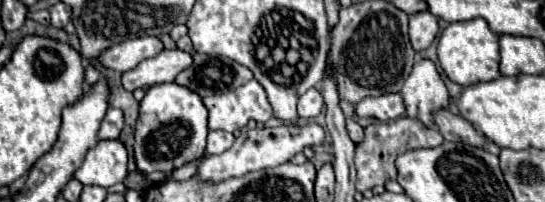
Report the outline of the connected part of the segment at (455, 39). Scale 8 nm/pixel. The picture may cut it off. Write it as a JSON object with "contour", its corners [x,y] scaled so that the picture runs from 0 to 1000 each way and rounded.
{"contour":[[[859,99],[859,109],[829,109],[807,168],[804,198],[804,297],[811,356],[844,426],[866,426],[877,406],[899,406],[917,376],[917,238],[914,178],[895,139],[888,99]]]}

